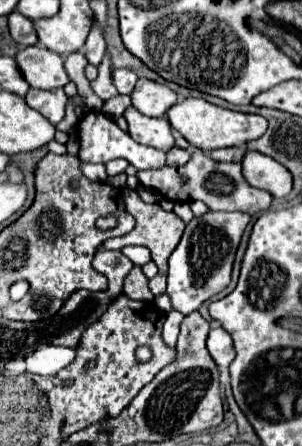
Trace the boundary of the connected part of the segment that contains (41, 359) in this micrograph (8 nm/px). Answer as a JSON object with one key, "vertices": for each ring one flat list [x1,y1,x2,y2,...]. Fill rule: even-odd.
{"vertices":[[42,347,26,357,30,373,54,375,60,369,68,367,76,357,76,347]]}

